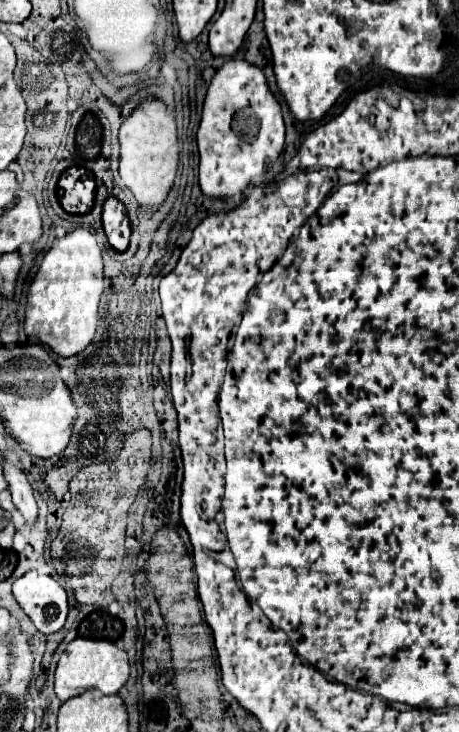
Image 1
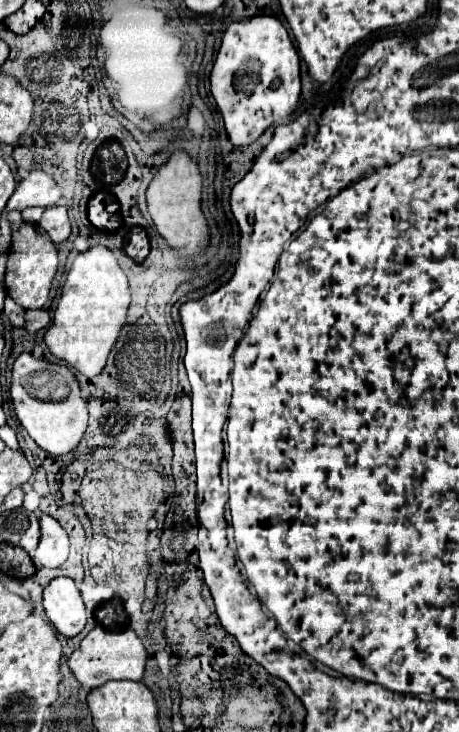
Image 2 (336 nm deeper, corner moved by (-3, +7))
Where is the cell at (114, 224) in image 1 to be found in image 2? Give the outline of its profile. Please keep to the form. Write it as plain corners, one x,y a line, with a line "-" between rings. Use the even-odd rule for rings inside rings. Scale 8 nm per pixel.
139,226
131,228
125,236
125,252
135,260
135,262
143,262
149,254
149,238
147,238
147,232

